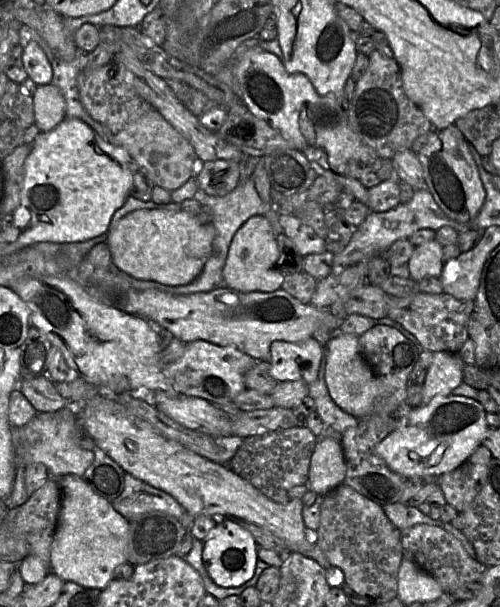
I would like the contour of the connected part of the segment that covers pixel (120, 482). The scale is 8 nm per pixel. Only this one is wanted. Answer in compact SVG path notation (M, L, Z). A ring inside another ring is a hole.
M102 451L95 454L96 458L85 471L83 478L96 494L113 501L123 492L125 471Z

